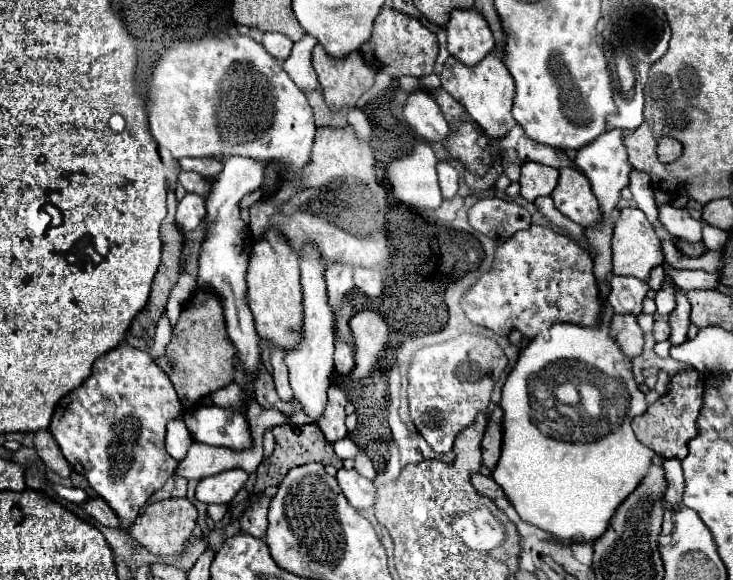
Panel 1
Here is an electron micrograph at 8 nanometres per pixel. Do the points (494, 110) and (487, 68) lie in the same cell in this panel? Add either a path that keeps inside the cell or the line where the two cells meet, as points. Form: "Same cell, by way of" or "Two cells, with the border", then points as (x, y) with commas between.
Same cell, by way of (480, 84)

